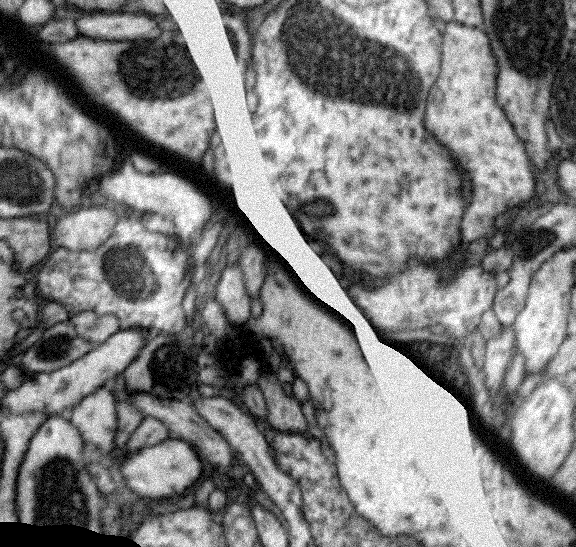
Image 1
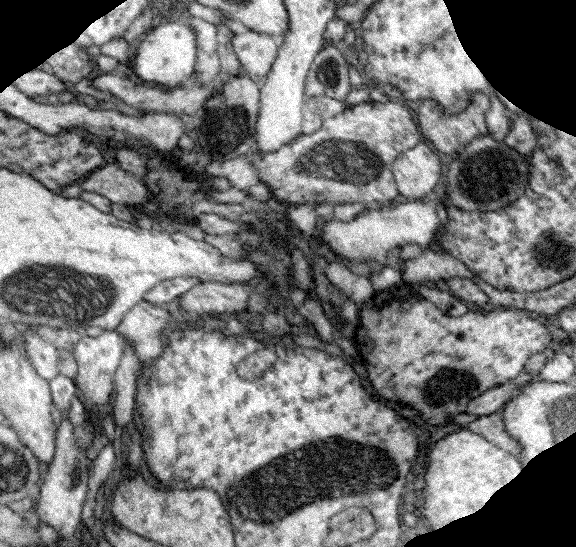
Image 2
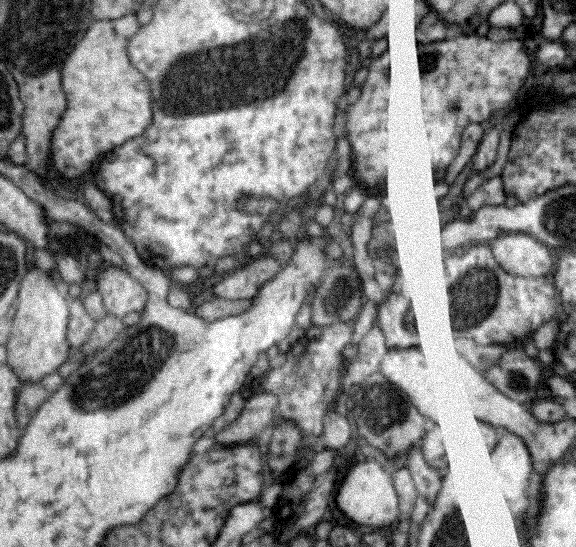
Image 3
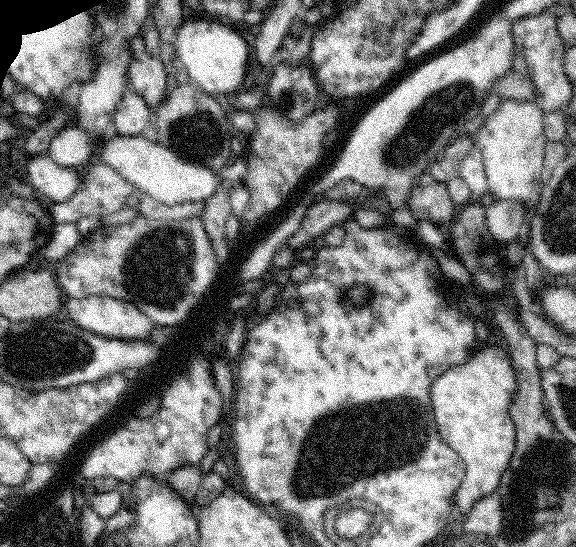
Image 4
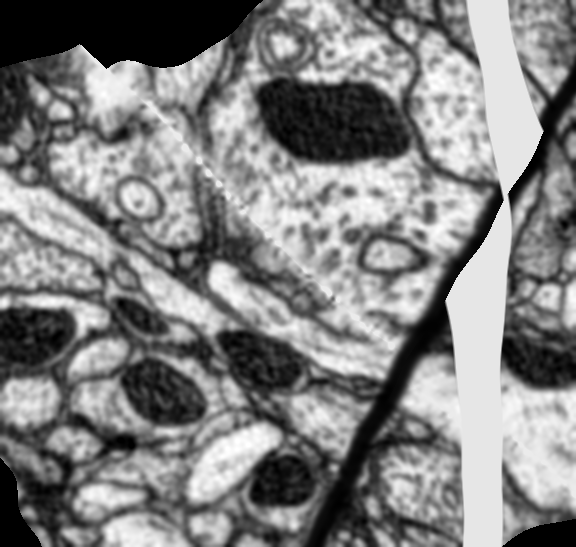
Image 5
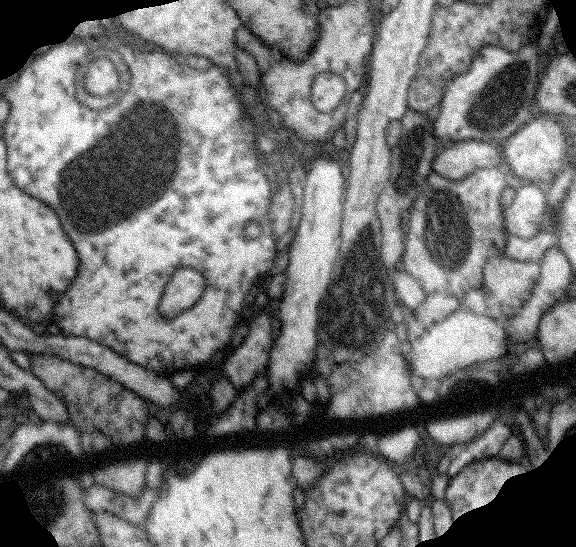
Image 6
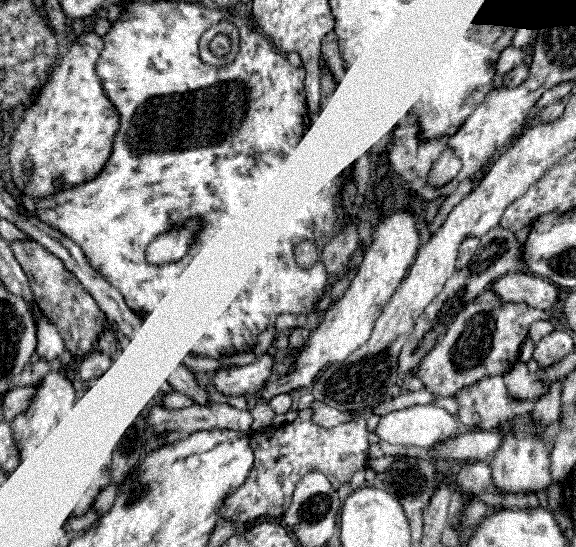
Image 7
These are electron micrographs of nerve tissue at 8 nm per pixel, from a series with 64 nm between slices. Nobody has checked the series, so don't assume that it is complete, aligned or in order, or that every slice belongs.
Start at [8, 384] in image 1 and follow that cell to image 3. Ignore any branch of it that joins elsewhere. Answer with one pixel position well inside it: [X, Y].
[546, 411]

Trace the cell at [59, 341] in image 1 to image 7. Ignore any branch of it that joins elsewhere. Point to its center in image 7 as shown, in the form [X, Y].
[487, 403]

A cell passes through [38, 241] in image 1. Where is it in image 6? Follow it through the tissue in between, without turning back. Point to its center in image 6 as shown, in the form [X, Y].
[536, 152]

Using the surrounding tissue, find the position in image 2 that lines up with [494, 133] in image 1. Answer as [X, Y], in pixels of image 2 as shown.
[162, 528]

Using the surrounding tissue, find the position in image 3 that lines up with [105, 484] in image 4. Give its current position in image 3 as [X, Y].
[503, 33]

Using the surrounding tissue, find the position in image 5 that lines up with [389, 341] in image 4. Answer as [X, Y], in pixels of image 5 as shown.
[400, 213]

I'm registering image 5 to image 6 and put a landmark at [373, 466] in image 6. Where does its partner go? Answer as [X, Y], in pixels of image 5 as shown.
[387, 471]

